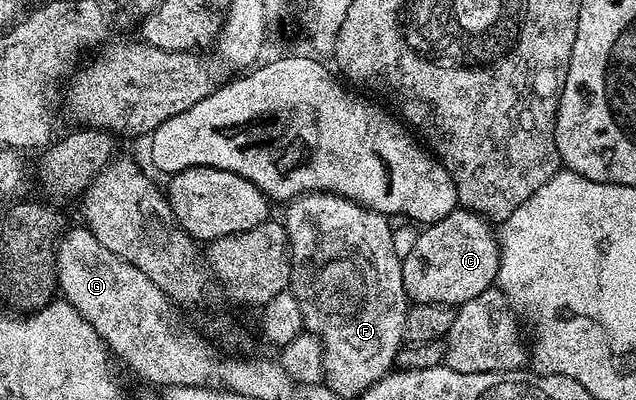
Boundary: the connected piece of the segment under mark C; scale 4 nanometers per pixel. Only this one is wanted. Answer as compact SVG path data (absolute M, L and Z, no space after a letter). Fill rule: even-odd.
M460 207L443 219L426 224L417 234L415 247L401 258L403 277L413 297L455 301L458 305L494 288L500 266L501 246L494 226L478 213Z

